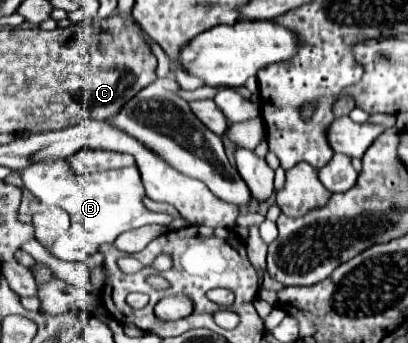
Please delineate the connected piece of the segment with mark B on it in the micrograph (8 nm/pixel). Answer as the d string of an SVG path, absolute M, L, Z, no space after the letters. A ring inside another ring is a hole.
M58 158L58 160L32 162L18 172L20 178L24 180L24 188L28 188L36 198L58 198L60 206L70 214L72 228L66 232L66 236L56 238L56 242L52 244L52 254L66 262L86 264L86 260L94 252L98 252L102 244L114 242L126 230L140 228L144 224L160 224L168 228L176 220L174 216L156 214L144 208L142 204L144 190L136 166L82 176L70 170L68 160Z

